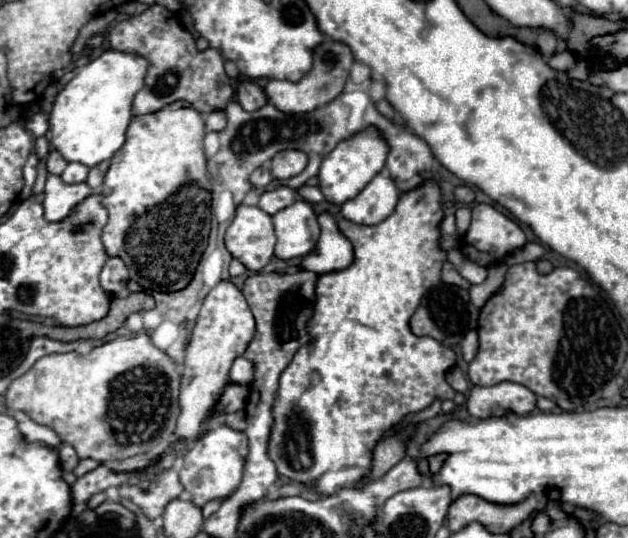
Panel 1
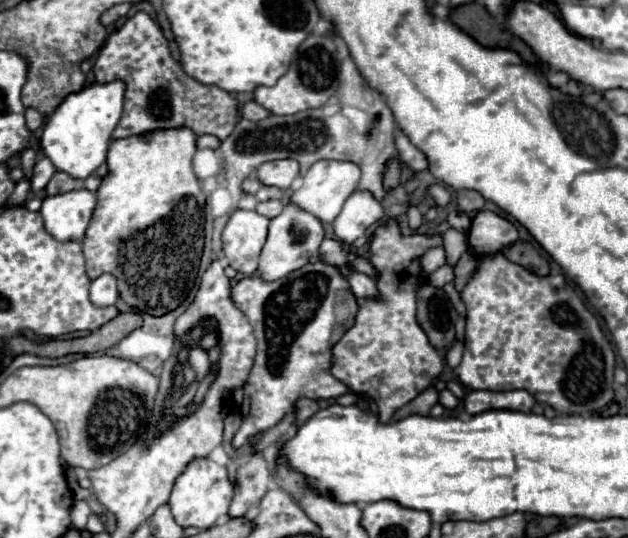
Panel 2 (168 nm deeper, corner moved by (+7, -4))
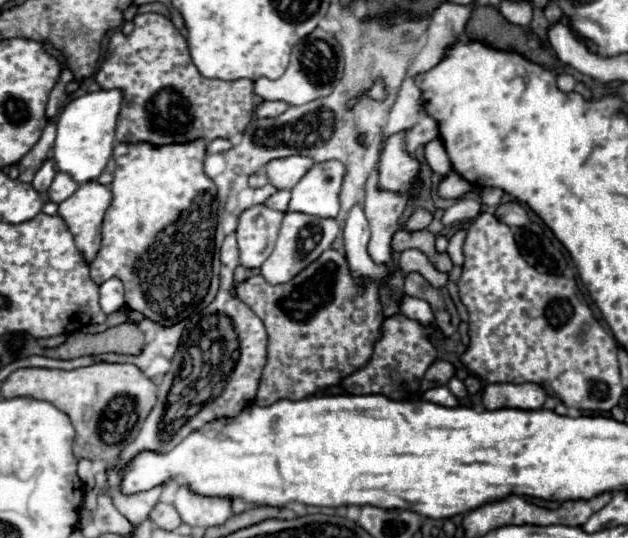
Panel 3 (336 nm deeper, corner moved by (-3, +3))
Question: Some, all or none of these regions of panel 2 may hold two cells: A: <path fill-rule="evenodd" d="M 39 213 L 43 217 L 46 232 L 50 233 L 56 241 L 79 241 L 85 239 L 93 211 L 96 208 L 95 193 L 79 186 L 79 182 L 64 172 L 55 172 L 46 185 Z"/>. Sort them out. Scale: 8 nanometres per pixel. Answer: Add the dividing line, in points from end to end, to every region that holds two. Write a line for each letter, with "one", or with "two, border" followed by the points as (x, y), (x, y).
A: two, border (78, 186), (66, 192), (44, 196)

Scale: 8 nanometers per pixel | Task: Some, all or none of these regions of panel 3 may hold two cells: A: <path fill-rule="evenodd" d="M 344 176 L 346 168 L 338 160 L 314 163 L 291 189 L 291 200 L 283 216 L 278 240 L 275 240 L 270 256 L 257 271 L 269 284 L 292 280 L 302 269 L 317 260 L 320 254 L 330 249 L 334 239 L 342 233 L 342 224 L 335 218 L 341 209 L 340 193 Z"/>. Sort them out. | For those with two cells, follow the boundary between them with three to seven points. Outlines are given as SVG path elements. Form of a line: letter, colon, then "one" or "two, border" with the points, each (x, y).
A: two, border (288, 211), (301, 211), (311, 215), (332, 217), (334, 219)

